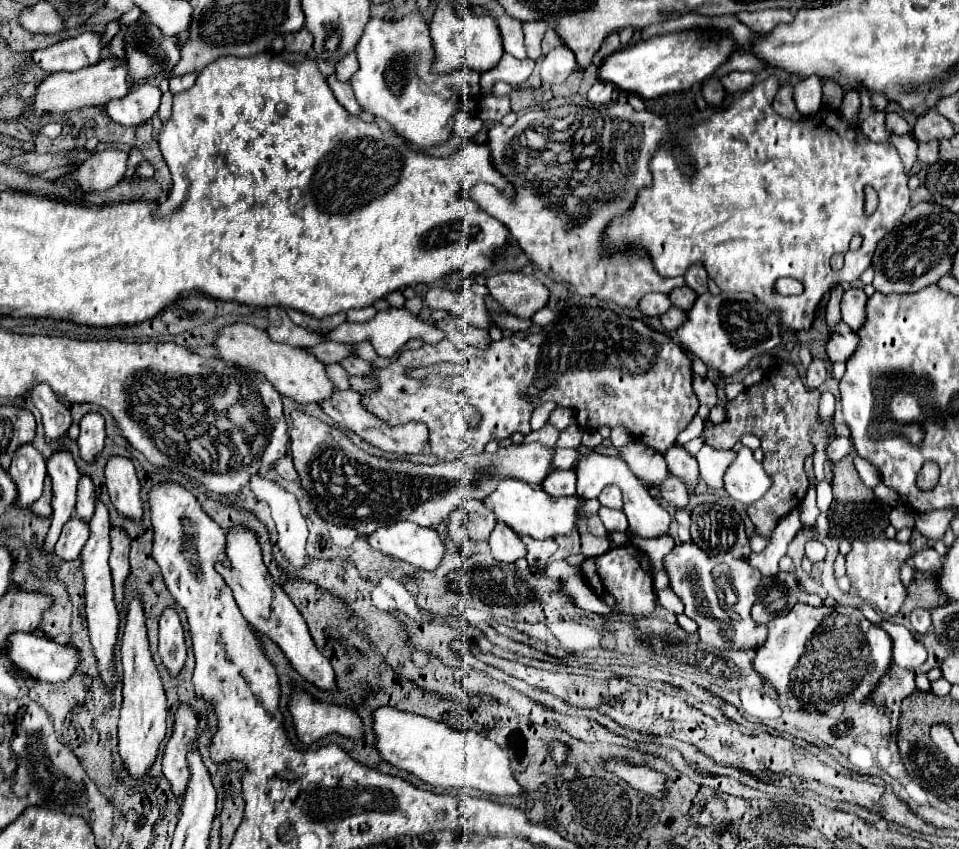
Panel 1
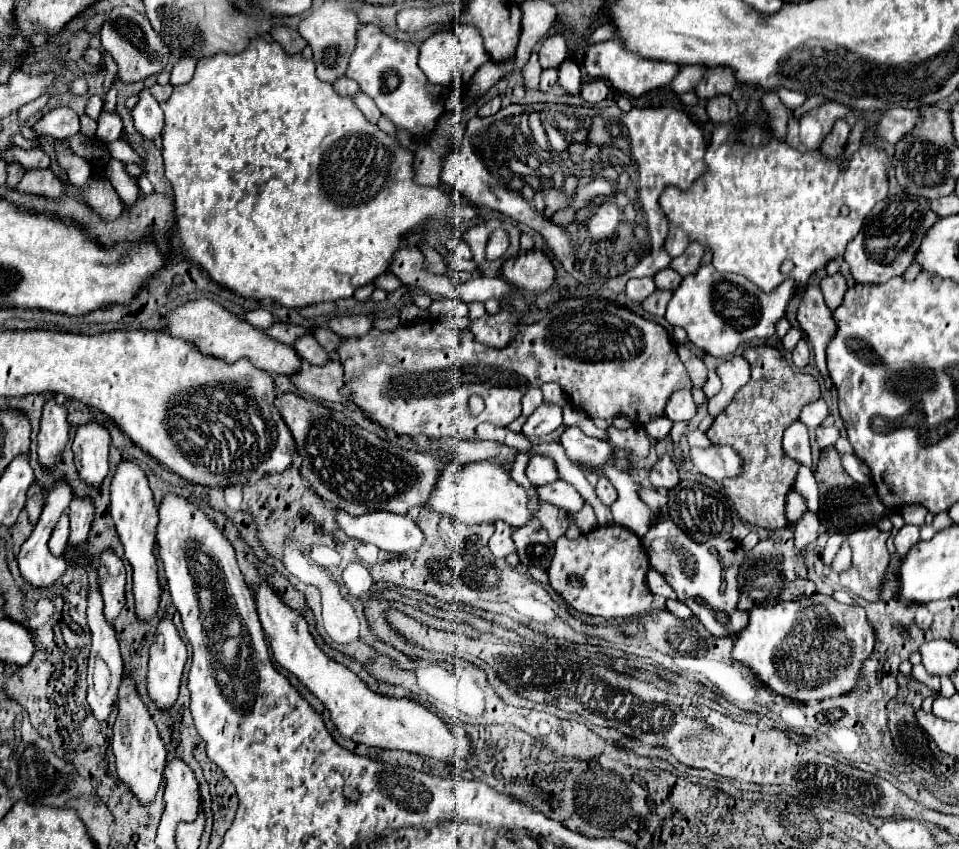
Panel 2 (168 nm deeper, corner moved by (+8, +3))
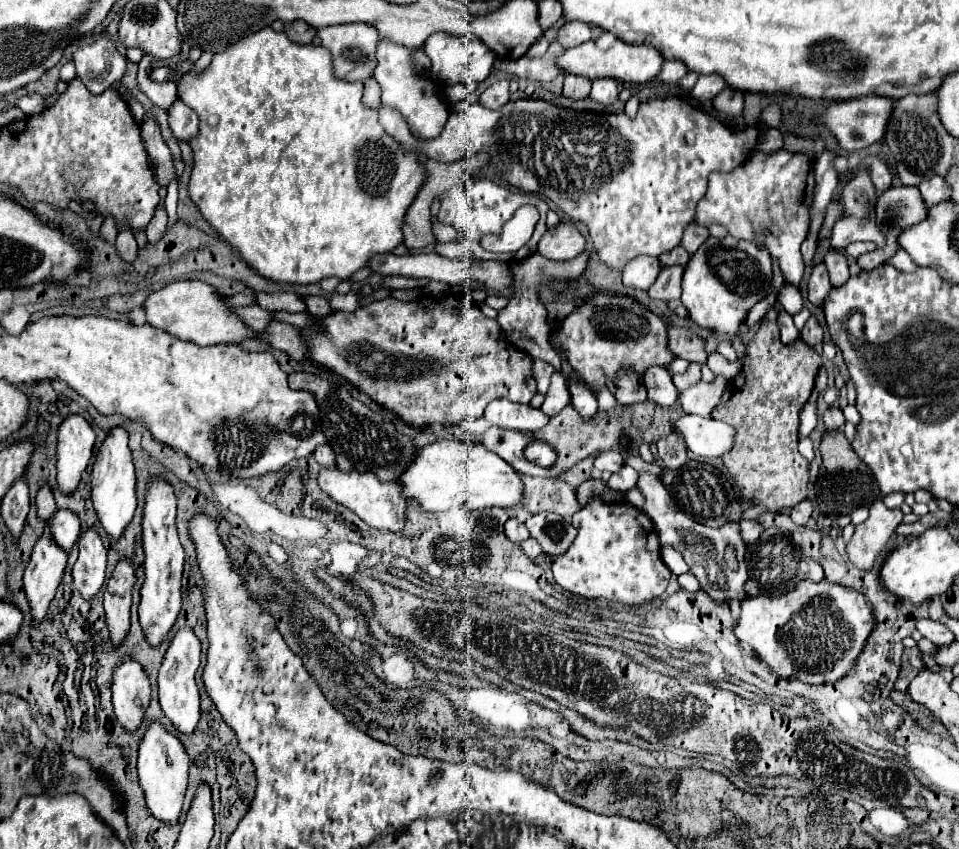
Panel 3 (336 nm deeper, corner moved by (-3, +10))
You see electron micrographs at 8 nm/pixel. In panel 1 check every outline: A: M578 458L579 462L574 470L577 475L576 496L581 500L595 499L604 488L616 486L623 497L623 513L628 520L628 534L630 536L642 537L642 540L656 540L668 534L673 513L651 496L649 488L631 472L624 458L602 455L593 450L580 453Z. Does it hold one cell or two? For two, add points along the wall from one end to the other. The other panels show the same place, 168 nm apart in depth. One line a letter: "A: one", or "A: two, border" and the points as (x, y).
A: one

